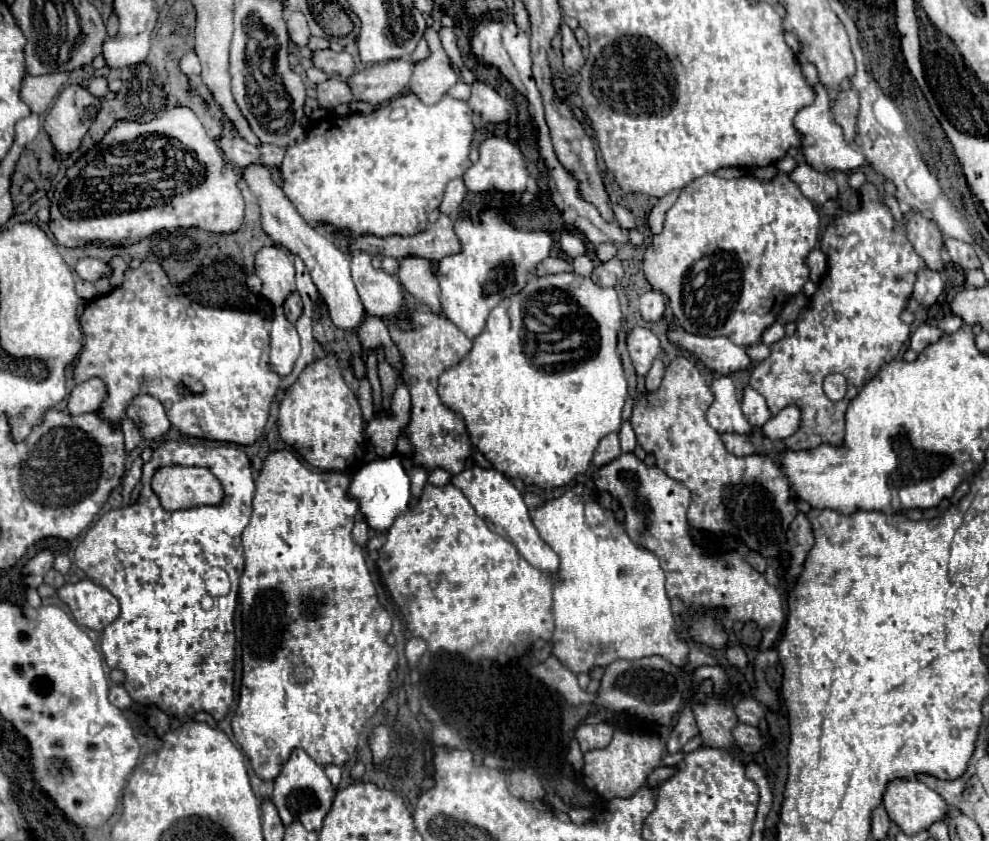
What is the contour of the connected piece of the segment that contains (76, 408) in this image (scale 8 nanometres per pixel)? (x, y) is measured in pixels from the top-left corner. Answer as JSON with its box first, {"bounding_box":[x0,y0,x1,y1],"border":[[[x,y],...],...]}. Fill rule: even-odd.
{"bounding_box":[69,377,107,415],"border":[[[93,377],[81,385],[77,385],[69,395],[69,413],[71,415],[83,415],[83,413],[95,413],[101,409],[103,401],[107,397],[107,387],[99,377]]]}

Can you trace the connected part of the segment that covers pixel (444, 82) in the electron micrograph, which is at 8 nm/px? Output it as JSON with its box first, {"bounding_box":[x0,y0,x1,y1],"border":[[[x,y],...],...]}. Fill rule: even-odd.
{"bounding_box":[409,29,459,105],"border":[[[435,29],[425,31],[429,45],[429,57],[413,65],[413,75],[409,89],[427,105],[439,103],[439,99],[459,81],[459,75],[451,67],[451,59],[441,47],[439,35]]]}

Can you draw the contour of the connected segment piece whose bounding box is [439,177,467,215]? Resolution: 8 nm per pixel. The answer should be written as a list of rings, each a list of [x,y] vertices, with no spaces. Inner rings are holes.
[[[461,177],[453,179],[453,181],[447,185],[447,189],[445,189],[445,197],[443,197],[443,203],[441,203],[439,211],[445,213],[445,215],[453,215],[453,213],[459,209],[459,205],[461,205],[465,193],[467,193],[467,191],[465,191],[463,179],[461,179]]]

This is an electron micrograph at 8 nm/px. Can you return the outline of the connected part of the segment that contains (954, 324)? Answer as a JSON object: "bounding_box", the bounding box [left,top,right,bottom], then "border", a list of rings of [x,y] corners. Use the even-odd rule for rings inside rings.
{"bounding_box":[935,315,963,333],"border":[[[947,315],[941,321],[935,321],[935,325],[941,327],[945,333],[955,333],[955,331],[959,331],[963,327],[963,319],[957,317],[957,315]]]}

